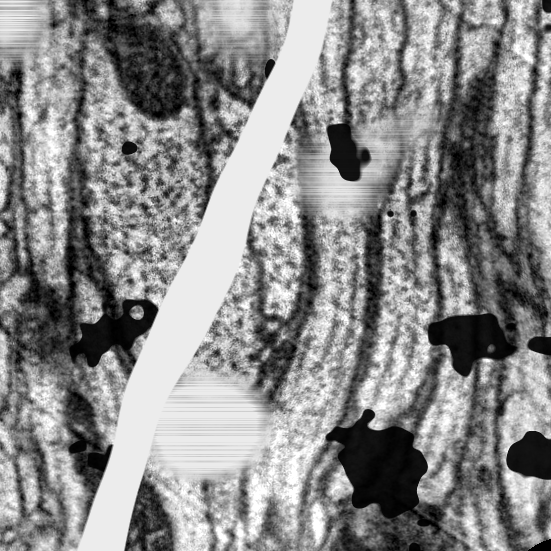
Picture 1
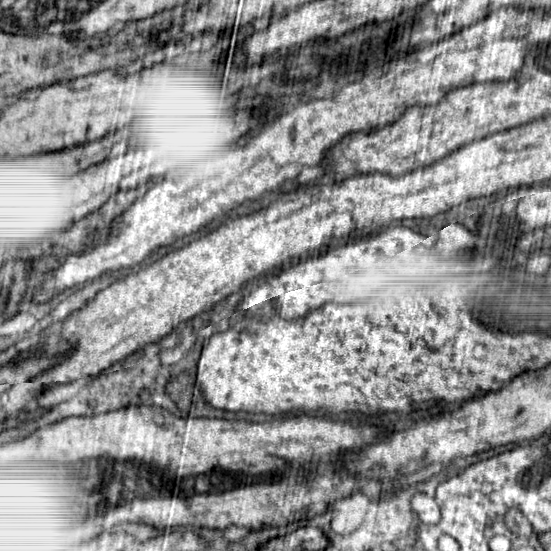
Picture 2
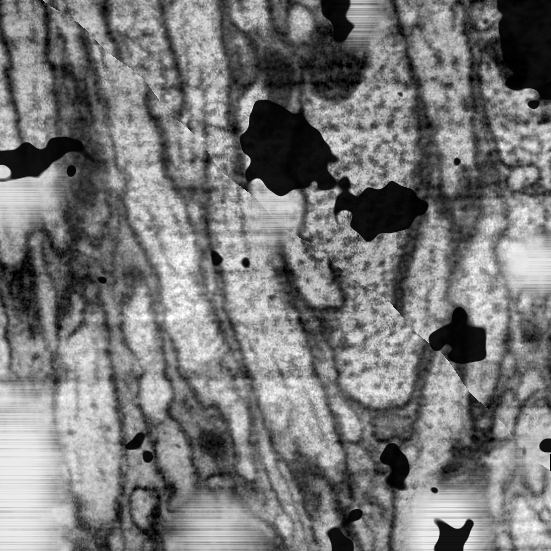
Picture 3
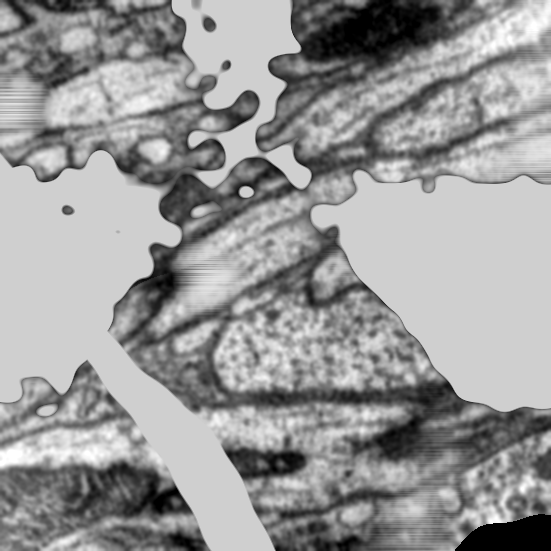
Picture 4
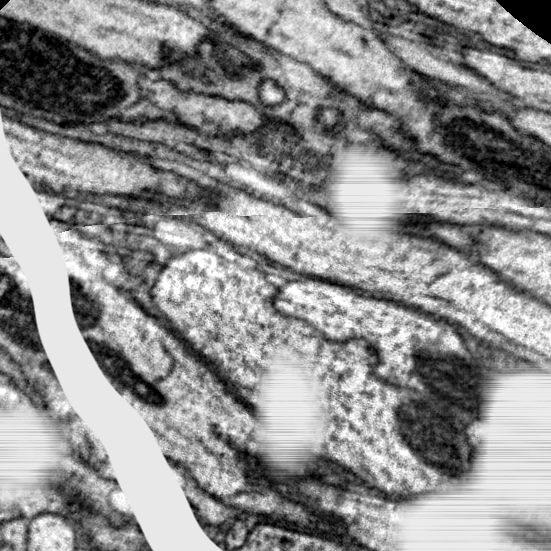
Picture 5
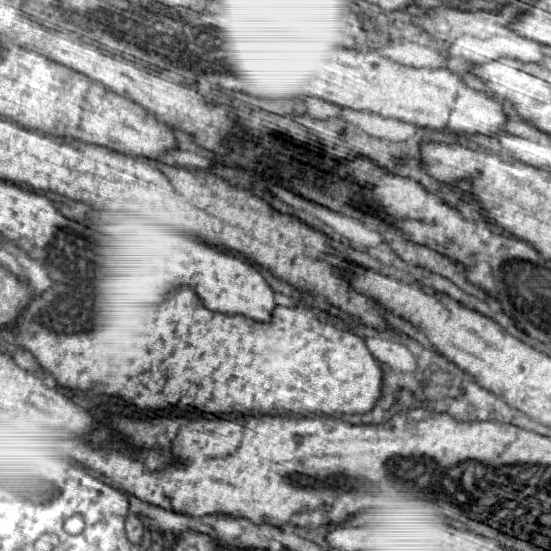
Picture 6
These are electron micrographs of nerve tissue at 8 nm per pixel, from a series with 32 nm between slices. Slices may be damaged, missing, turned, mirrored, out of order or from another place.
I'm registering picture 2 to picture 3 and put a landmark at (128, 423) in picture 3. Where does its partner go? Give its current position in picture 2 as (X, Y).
(96, 148)

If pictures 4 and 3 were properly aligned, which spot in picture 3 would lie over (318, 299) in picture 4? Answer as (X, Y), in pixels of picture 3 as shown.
(336, 297)

